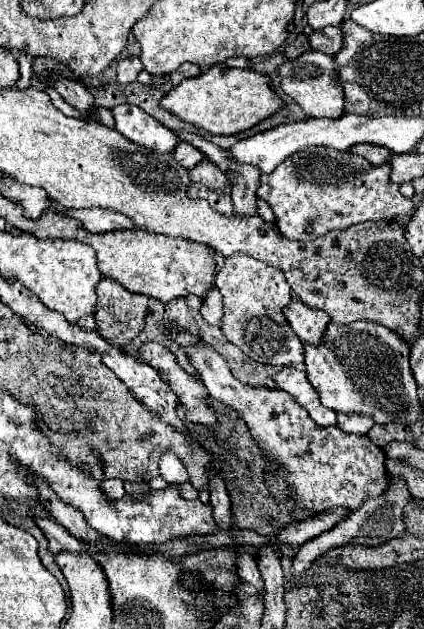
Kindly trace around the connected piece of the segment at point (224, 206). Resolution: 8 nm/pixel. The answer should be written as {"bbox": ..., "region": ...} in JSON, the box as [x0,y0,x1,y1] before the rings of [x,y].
{"bbox":[188,160,234,216],"region":[[[202,160],[188,174],[190,174],[188,194],[192,198],[208,200],[210,206],[216,208],[216,212],[220,212],[224,216],[234,214],[234,208],[232,208],[232,202],[230,202],[228,180],[224,178],[224,172],[216,164]]]}

